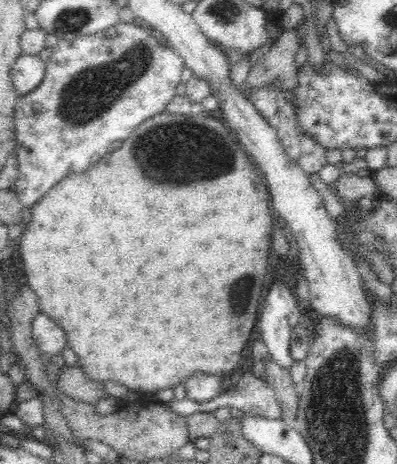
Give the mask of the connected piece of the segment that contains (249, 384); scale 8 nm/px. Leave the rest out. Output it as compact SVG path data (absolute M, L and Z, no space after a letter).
M243 372L237 384L221 390L206 402L192 401L187 396L168 402L168 407L173 412L184 417L196 413L212 413L224 406L238 408L245 415L282 420L282 409L276 402L271 386L261 380L253 379L250 372Z

